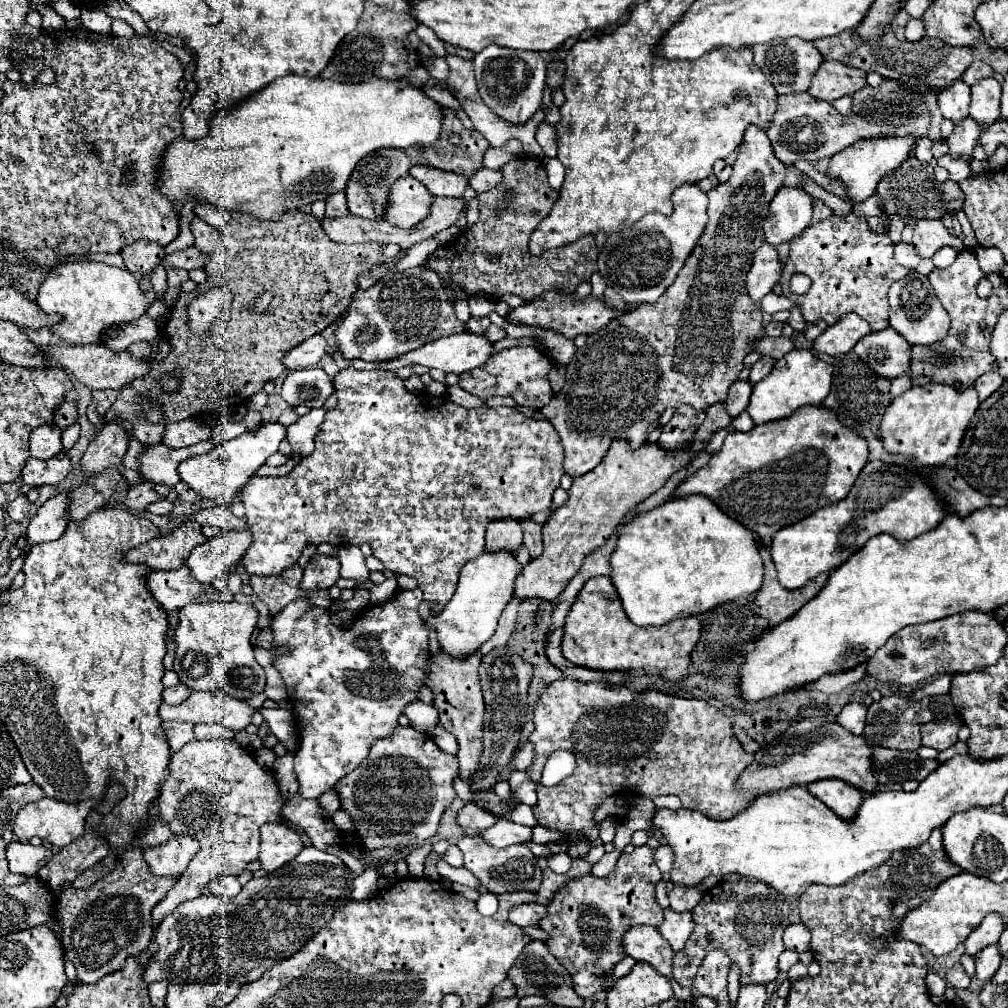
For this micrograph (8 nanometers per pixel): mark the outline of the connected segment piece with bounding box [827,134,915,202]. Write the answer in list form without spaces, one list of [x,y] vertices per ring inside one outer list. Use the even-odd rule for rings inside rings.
[[[905,134],[905,136],[879,136],[879,138],[857,140],[855,144],[847,146],[845,150],[841,150],[839,154],[835,154],[831,158],[827,176],[839,178],[847,186],[849,198],[855,200],[855,202],[861,202],[861,200],[869,198],[875,192],[875,188],[877,188],[877,184],[879,184],[879,180],[883,176],[887,176],[889,172],[899,168],[901,162],[909,158],[913,146],[915,146],[915,138],[911,134]]]

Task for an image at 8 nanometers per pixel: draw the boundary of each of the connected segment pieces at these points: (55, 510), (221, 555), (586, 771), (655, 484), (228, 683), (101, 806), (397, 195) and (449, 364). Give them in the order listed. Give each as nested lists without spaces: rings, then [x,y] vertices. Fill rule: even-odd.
[[[57,494],[55,498],[47,500],[39,512],[31,518],[27,526],[27,542],[29,546],[51,542],[61,538],[63,530],[67,528],[67,496]]]
[[[229,530],[209,542],[193,548],[187,558],[191,576],[203,586],[211,586],[217,578],[229,572],[231,564],[239,564],[241,556],[251,544],[249,530]]]
[[[565,678],[565,680],[555,680],[555,682],[551,682],[551,684],[547,686],[547,690],[539,696],[539,700],[537,700],[537,704],[535,704],[533,722],[535,722],[535,730],[531,732],[529,742],[535,746],[535,760],[533,760],[533,764],[527,768],[527,774],[529,774],[529,778],[537,784],[537,796],[539,796],[537,804],[533,806],[533,814],[535,814],[537,822],[539,822],[541,826],[549,828],[549,830],[557,830],[557,832],[561,832],[561,834],[581,832],[581,834],[585,834],[587,840],[597,840],[597,838],[599,838],[599,824],[595,822],[595,812],[597,812],[599,804],[601,804],[605,798],[617,796],[617,794],[621,794],[621,792],[625,792],[625,790],[635,790],[635,796],[639,796],[639,798],[649,798],[649,800],[655,800],[655,798],[667,796],[667,794],[675,794],[675,796],[681,800],[683,808],[697,810],[697,812],[705,814],[705,816],[711,818],[711,820],[729,820],[729,818],[737,816],[739,812],[743,812],[743,810],[749,806],[751,796],[749,796],[749,794],[739,794],[739,792],[735,790],[735,780],[737,780],[737,776],[741,774],[741,770],[743,770],[747,764],[751,764],[751,758],[753,758],[753,756],[747,754],[747,752],[743,750],[741,742],[735,738],[731,720],[729,720],[725,714],[721,714],[715,706],[709,706],[705,700],[695,700],[695,698],[693,698],[693,700],[687,700],[687,698],[677,698],[677,696],[669,696],[669,694],[661,694],[661,692],[649,692],[649,690],[647,690],[647,692],[633,692],[633,690],[629,690],[629,688],[625,688],[625,686],[619,686],[619,688],[617,688],[617,686],[607,686],[607,684],[603,684],[603,682],[575,682],[575,680]],[[555,750],[569,750],[569,752],[573,752],[573,756],[577,758],[577,768],[575,768],[575,772],[573,772],[567,780],[563,780],[561,784],[553,786],[553,788],[545,788],[545,786],[539,782],[539,780],[541,780],[541,772],[543,772],[543,766],[545,766],[549,754],[553,754]]]
[[[615,440],[601,460],[589,474],[573,480],[569,488],[569,500],[557,508],[543,526],[543,554],[531,560],[523,574],[515,580],[517,598],[543,598],[557,600],[567,582],[577,574],[583,564],[583,558],[605,544],[609,534],[621,522],[621,518],[641,500],[659,490],[673,472],[685,466],[691,458],[691,452],[667,454],[657,444],[645,444],[637,450],[629,450],[627,442]]]
[[[195,602],[179,612],[179,626],[175,630],[175,664],[179,680],[191,690],[225,690],[233,698],[247,700],[265,688],[265,672],[257,664],[251,646],[259,612],[253,604],[241,602]]]
[[[111,784],[109,788],[109,794],[107,794],[107,800],[103,802],[93,802],[93,800],[87,800],[87,802],[79,802],[79,804],[65,804],[65,802],[59,802],[59,800],[53,800],[53,798],[43,798],[35,804],[27,804],[25,808],[21,808],[15,816],[15,824],[13,824],[13,832],[19,836],[19,838],[41,838],[53,846],[67,846],[69,842],[73,842],[75,838],[79,838],[83,832],[85,832],[85,818],[87,814],[91,812],[91,808],[97,808],[99,812],[107,814],[113,804],[117,804],[121,800],[125,790],[121,790],[119,784]]]
[[[403,176],[389,190],[389,208],[385,220],[399,228],[413,228],[429,216],[431,206],[431,192],[413,176]]]
[[[461,332],[461,334],[453,334],[453,336],[441,336],[435,342],[429,342],[427,346],[421,346],[419,350],[413,350],[411,354],[405,354],[403,358],[397,358],[397,360],[391,360],[391,362],[383,362],[383,368],[385,370],[397,370],[401,366],[421,364],[421,366],[427,366],[427,368],[439,368],[443,372],[463,374],[467,370],[481,368],[493,354],[495,354],[495,350],[493,350],[493,342],[491,340],[487,340],[485,336],[473,334],[473,332]]]

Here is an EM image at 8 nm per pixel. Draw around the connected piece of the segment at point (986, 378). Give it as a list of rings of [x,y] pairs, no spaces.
[[[995,372],[979,376],[977,382],[975,382],[975,390],[979,392],[979,400],[983,402],[985,398],[989,398],[1001,384],[1003,384],[1003,378],[999,374],[995,374]]]

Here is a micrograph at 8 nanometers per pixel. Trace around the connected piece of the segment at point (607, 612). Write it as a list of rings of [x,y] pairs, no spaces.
[[[597,576],[587,580],[581,588],[565,618],[563,632],[563,656],[577,666],[607,672],[643,670],[645,674],[679,682],[689,676],[689,654],[699,640],[701,622],[697,616],[689,616],[673,620],[665,626],[635,626],[623,612],[621,598],[611,582],[611,576]]]

